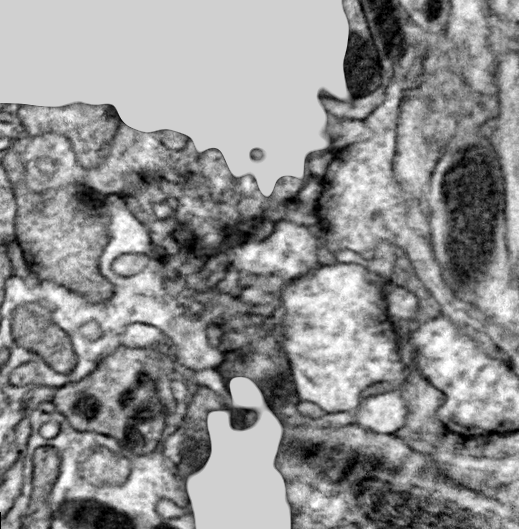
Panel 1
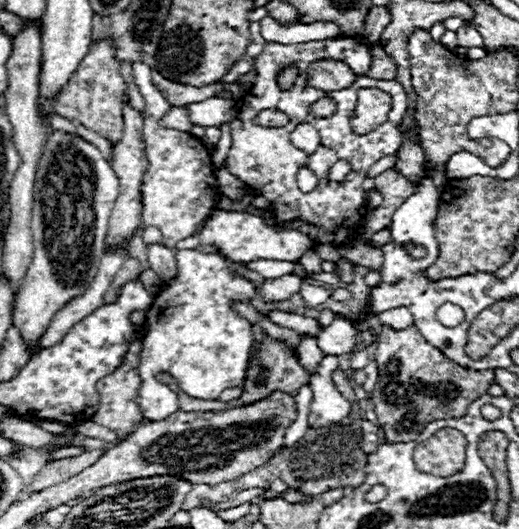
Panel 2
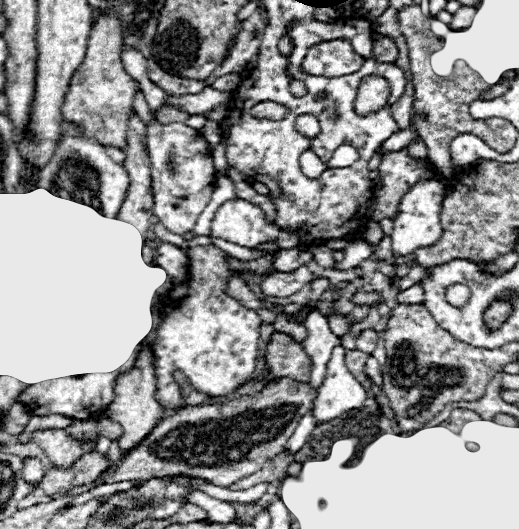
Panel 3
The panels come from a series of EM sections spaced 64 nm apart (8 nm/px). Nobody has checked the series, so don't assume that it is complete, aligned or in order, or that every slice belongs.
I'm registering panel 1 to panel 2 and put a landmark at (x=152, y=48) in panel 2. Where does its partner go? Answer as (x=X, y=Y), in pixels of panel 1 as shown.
(x=384, y=61)

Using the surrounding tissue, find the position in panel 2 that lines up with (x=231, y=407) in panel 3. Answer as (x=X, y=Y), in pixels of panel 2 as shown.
(x=218, y=416)

